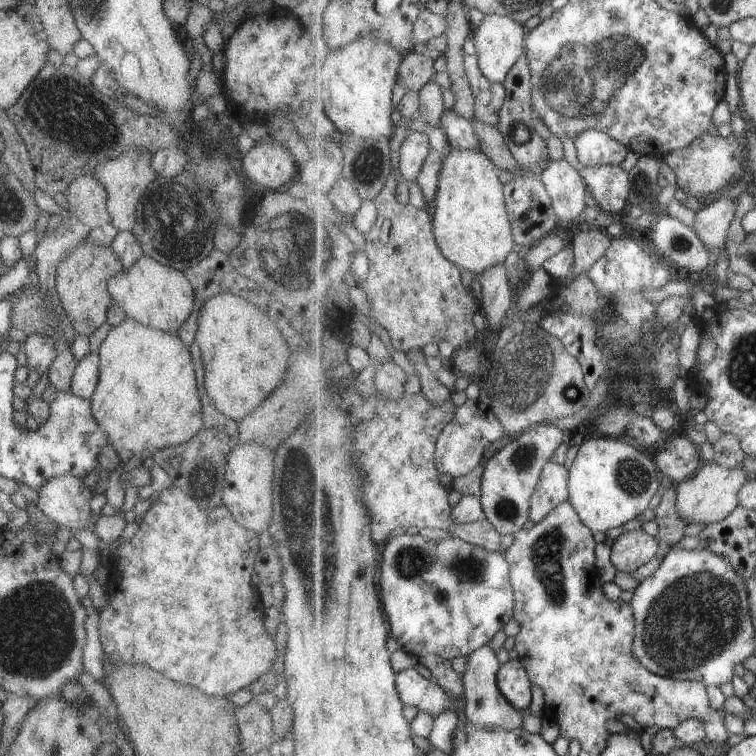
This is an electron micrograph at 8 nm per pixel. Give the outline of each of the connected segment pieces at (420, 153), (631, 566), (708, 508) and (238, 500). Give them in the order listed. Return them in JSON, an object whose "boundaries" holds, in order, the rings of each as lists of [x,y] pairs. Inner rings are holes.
{"boundaries":[[[[413,131],[400,146],[400,174],[405,181],[417,180],[425,160],[429,156],[431,144],[427,133]]],[[[642,529],[619,535],[611,546],[611,561],[618,572],[632,573],[656,558],[660,544]]],[[[704,460],[699,471],[679,483],[677,487],[677,510],[687,524],[699,522],[705,525],[725,520],[739,506],[739,492],[749,481],[749,470],[743,466],[731,468],[717,461]]],[[[254,443],[233,444],[226,458],[226,470],[222,479],[222,504],[233,521],[255,535],[267,531],[271,523],[271,460],[273,452]]]]}

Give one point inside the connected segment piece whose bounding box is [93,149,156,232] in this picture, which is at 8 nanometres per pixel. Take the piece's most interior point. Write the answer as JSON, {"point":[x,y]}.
{"point":[123,179]}

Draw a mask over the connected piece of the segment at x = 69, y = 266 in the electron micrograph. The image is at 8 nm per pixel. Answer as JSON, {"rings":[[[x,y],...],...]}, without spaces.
{"rings":[[[86,240],[66,253],[57,266],[54,290],[75,335],[89,337],[106,322],[107,310],[112,304],[111,296],[107,293],[107,282],[124,270],[109,247],[91,245]]]}

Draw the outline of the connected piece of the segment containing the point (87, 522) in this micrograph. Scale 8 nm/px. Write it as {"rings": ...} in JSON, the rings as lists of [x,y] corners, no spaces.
{"rings":[[[57,475],[45,480],[36,492],[37,509],[59,528],[94,532],[89,510],[91,489],[84,486],[81,479],[72,475]]]}

